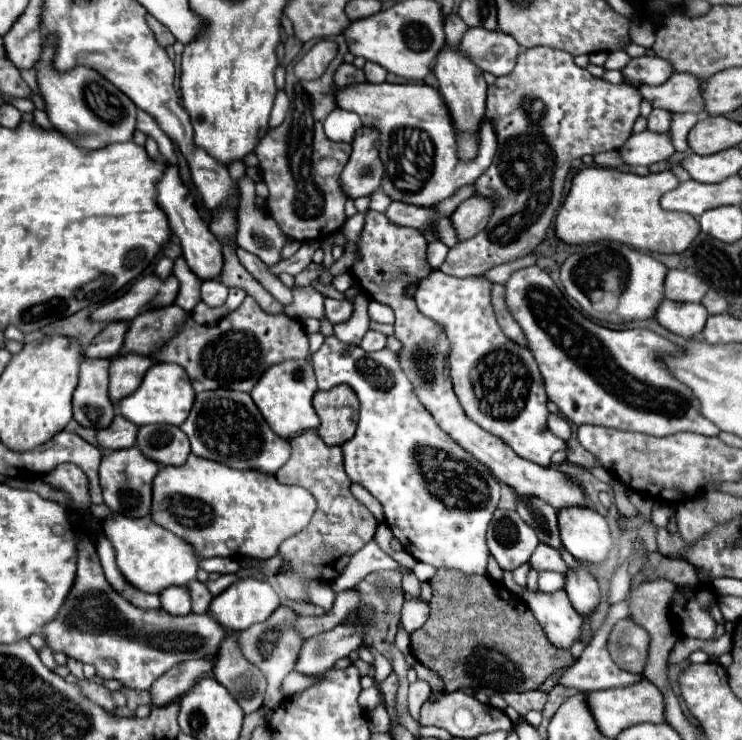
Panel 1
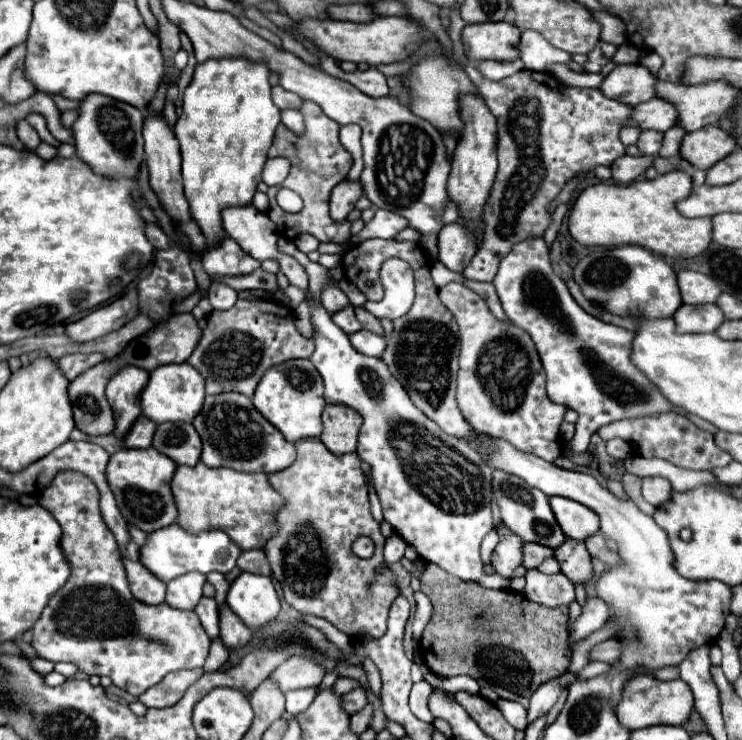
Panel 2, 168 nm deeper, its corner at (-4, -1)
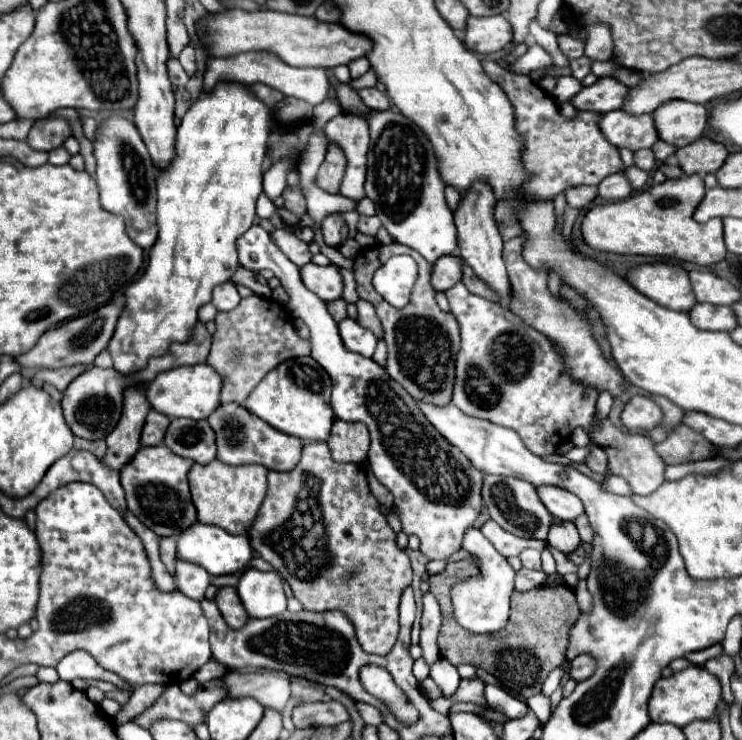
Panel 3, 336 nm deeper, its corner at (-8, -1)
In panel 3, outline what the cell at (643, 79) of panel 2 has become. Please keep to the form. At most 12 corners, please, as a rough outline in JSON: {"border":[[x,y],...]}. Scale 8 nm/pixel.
{"border":[[602,77],[578,91],[578,111],[608,113],[622,107],[626,85]]}

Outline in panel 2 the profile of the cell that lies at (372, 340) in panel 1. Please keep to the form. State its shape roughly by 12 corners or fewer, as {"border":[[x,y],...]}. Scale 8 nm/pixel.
{"border":[[370,331],[352,333],[358,353],[382,357],[386,339]]}

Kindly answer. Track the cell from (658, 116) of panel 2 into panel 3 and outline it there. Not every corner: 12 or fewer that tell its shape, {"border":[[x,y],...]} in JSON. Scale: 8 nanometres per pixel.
{"border":[[600,115],[598,127],[616,149],[650,149],[652,115]]}

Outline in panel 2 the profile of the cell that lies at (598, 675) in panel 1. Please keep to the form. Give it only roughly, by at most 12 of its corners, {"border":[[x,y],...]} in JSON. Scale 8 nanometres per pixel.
{"border":[[564,673],[542,683],[530,697],[528,721],[546,715],[578,675]]}

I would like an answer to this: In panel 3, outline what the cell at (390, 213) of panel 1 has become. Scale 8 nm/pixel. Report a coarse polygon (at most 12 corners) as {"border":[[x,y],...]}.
{"border":[[360,215],[356,231],[376,235],[380,219]]}

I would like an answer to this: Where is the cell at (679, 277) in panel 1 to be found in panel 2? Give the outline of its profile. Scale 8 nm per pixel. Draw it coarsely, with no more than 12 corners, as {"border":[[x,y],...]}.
{"border":[[678,273],[682,301],[714,303],[720,287],[708,275]]}

